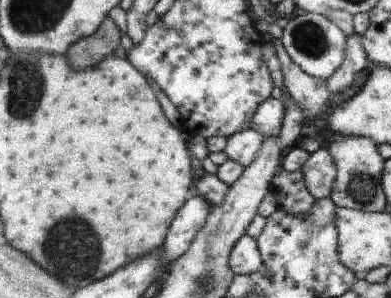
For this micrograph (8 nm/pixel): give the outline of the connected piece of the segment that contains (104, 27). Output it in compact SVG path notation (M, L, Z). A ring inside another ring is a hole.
M109 16L91 37L83 37L68 50L69 64L78 71L91 70L99 60L113 54L119 48L121 33L116 22Z

